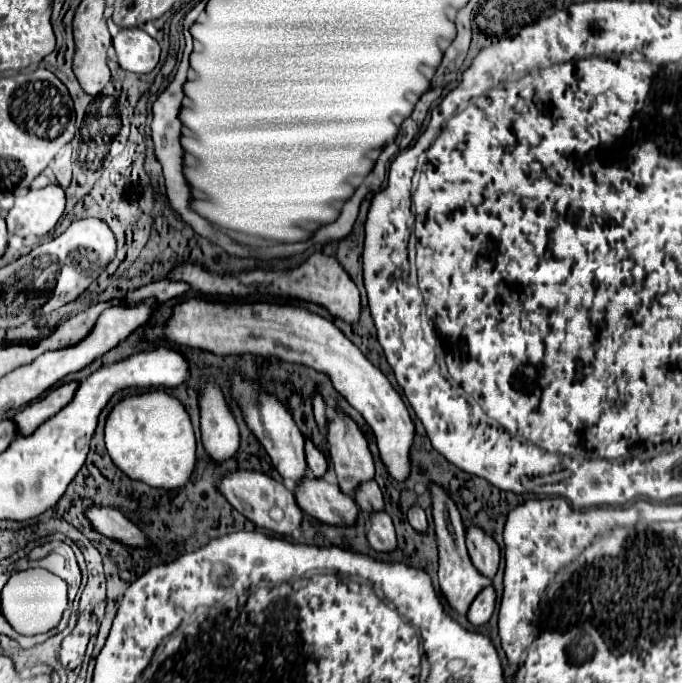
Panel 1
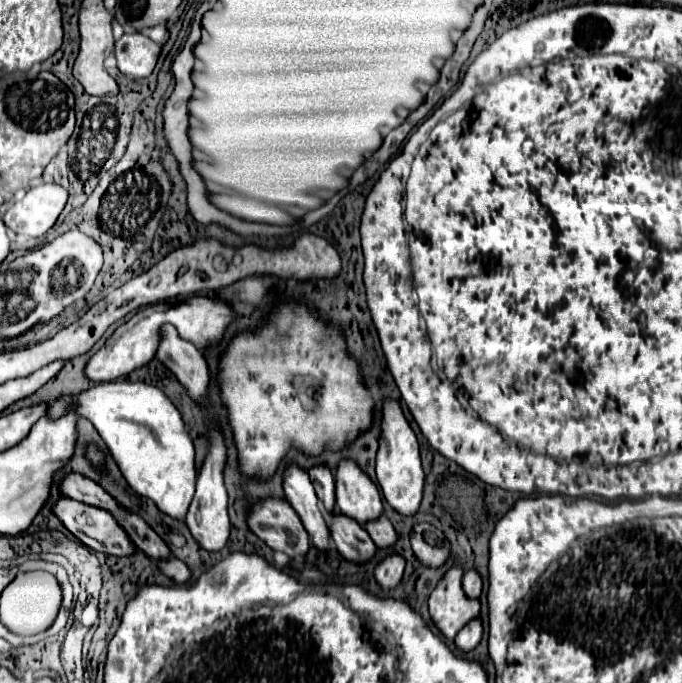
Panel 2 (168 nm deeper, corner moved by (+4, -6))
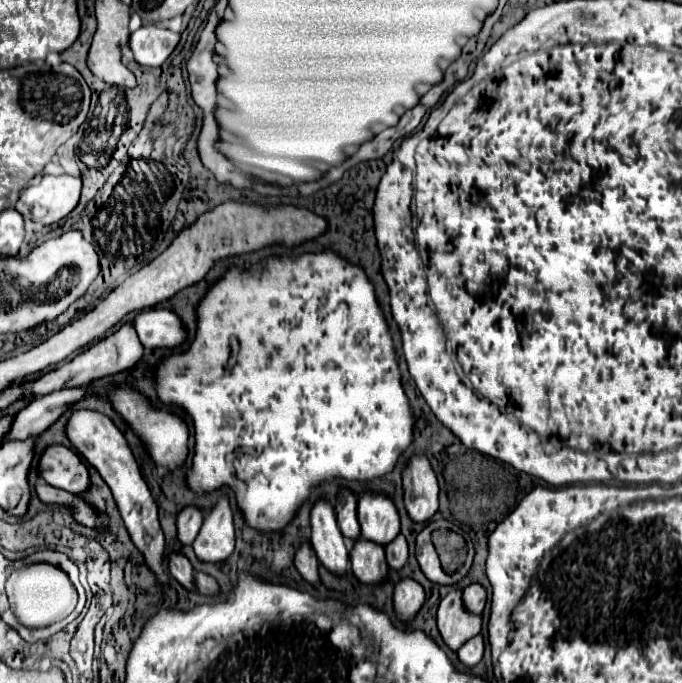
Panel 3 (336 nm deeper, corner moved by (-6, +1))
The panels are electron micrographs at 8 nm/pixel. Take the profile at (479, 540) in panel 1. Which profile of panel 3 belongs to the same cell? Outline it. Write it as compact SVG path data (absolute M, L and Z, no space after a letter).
M470 584L462 592L462 602L464 602L464 608L468 612L480 614L484 610L484 604L486 604L486 590L480 584Z

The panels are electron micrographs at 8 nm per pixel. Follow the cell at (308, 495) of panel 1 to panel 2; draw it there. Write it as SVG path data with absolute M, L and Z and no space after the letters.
M338 511L330 513L326 521L330 527L332 541L336 543L336 549L342 557L350 561L368 561L374 555L376 545L358 521Z

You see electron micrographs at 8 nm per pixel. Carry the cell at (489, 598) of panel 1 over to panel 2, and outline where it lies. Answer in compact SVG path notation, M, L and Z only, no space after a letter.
M474 617L470 623L466 623L464 629L460 629L460 633L456 635L456 645L462 651L472 651L482 639L482 619Z

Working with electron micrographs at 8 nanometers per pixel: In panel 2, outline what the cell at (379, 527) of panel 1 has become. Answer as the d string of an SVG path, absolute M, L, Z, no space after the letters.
M388 553L374 569L376 581L382 587L396 587L404 573L404 557L400 553Z

